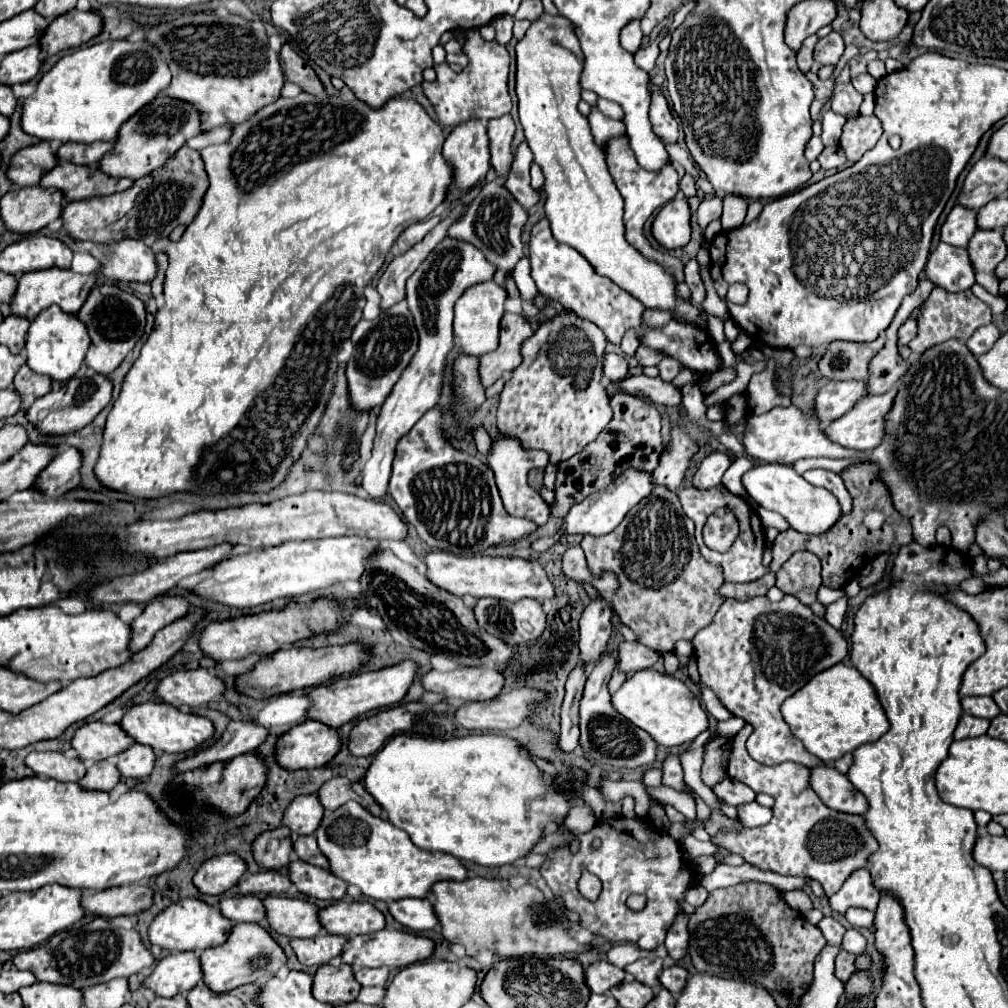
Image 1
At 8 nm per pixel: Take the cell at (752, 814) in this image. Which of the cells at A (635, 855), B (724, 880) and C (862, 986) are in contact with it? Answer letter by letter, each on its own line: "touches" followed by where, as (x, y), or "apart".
A: apart
B: apart
C: apart

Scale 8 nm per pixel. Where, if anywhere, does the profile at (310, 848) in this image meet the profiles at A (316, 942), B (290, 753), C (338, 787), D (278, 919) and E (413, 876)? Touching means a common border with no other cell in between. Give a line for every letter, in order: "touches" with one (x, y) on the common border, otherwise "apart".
A: apart
B: apart
C: apart
D: apart
E: touches (321, 851)

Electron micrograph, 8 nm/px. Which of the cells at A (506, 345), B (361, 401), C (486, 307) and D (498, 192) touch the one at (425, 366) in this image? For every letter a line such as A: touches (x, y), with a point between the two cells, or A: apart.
A: apart
B: touches (412, 356)
C: touches (458, 299)
D: touches (478, 249)

